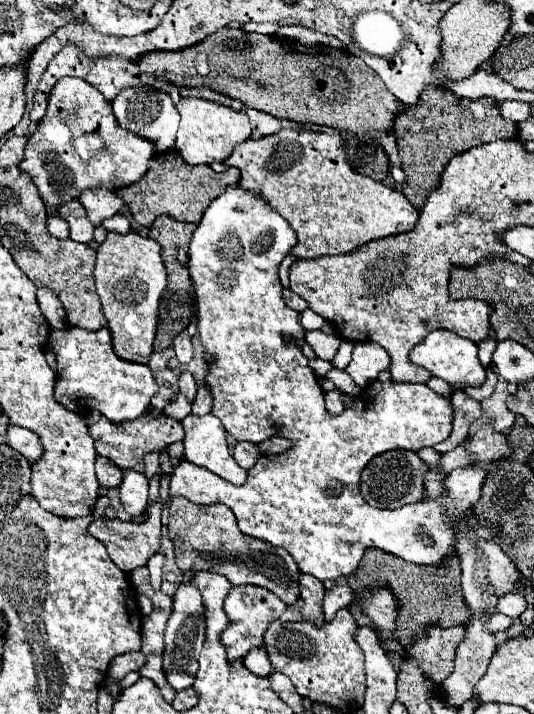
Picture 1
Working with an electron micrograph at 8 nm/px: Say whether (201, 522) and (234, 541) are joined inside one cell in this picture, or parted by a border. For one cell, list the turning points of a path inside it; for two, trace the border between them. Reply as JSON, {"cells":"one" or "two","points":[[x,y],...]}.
{"cells":"one","points":[[228,526]]}

